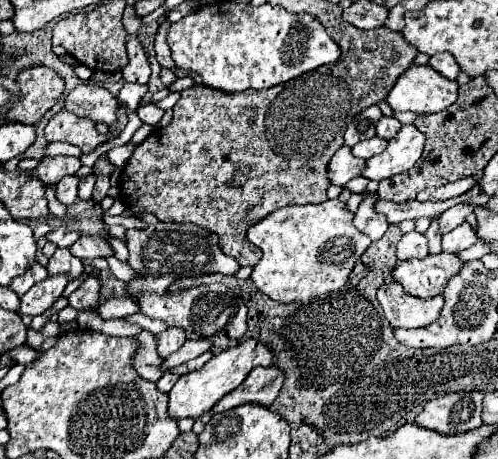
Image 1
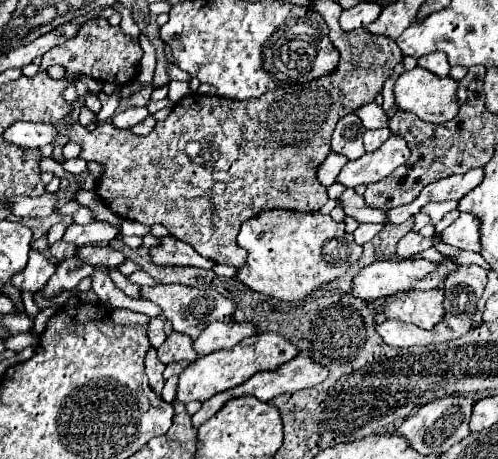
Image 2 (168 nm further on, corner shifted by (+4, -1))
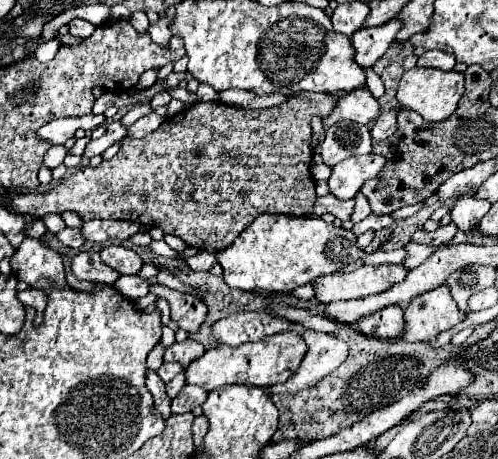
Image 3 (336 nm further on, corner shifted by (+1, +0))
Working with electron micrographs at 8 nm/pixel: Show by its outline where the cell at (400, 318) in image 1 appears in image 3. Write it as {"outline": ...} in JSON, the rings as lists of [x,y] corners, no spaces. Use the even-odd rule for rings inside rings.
{"outline":[[[441,285],[429,293],[415,297],[405,307],[405,329],[393,341],[431,341],[441,331],[453,329],[465,319],[465,311],[453,301],[449,287]]]}

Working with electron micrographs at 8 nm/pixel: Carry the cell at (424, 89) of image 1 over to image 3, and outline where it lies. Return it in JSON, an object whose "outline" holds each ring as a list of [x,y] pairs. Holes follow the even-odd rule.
{"outline":[[[413,67],[403,73],[397,87],[397,101],[403,109],[417,111],[425,121],[443,121],[457,109],[457,103],[463,95],[463,73],[441,71],[441,69],[423,69]]]}

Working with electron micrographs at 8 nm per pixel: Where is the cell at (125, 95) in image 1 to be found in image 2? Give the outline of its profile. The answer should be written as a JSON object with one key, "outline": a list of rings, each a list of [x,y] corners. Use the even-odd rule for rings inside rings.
{"outline":[[[118,86],[112,94],[98,94],[100,102],[102,102],[102,110],[98,112],[98,122],[104,122],[104,120],[110,120],[116,112],[116,108],[120,106],[122,102],[122,86]]]}

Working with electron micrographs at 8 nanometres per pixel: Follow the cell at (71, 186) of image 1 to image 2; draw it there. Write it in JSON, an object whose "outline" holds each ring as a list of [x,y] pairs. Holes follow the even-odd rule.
{"outline":[[[46,192],[40,198],[12,198],[10,208],[14,216],[50,216],[58,206],[58,196]]]}

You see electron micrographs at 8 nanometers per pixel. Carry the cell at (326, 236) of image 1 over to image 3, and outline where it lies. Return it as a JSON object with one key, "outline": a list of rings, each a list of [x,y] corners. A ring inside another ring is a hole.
{"outline":[[[261,215],[257,217],[233,243],[231,247],[215,253],[217,263],[223,267],[223,281],[229,287],[241,291],[265,289],[271,293],[287,293],[299,285],[305,285],[317,277],[341,271],[343,267],[363,259],[367,263],[367,253],[361,251],[355,243],[353,231],[345,231],[343,227],[335,227],[325,223],[323,219],[309,219],[309,217],[289,217],[289,215]]]}

